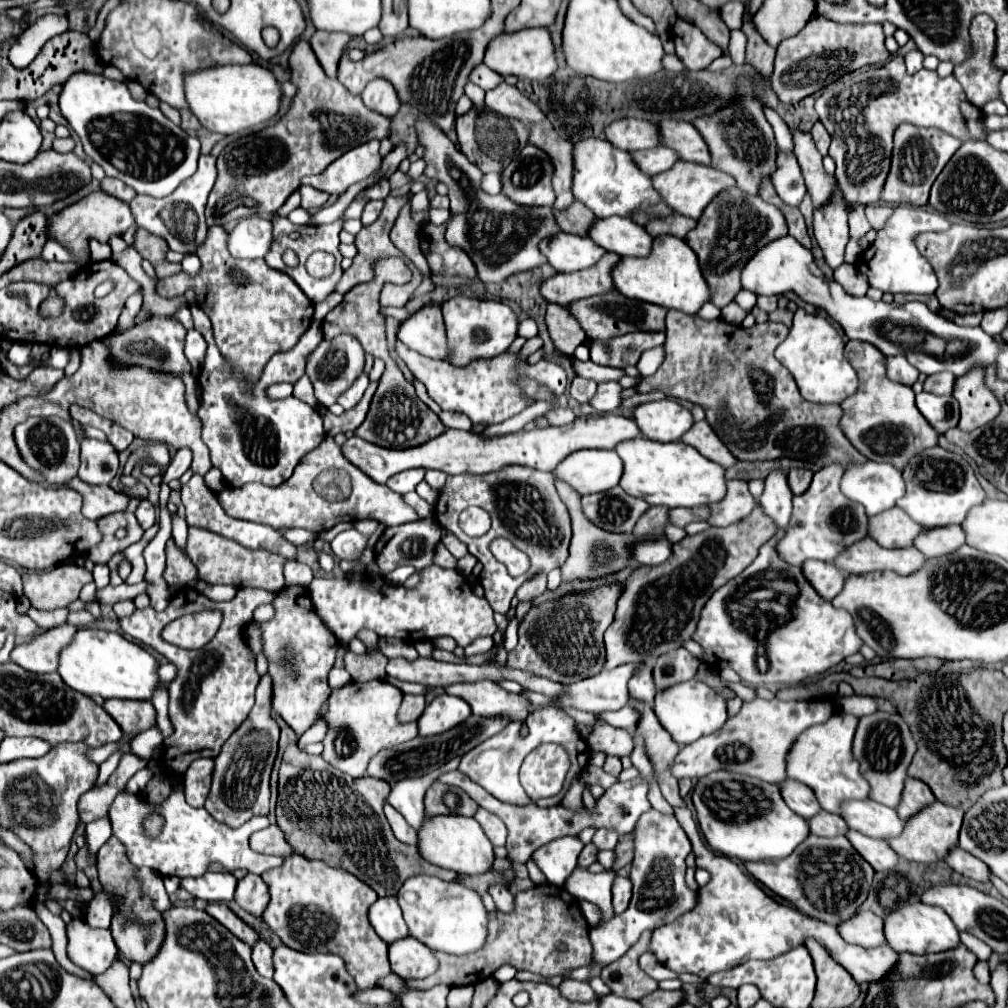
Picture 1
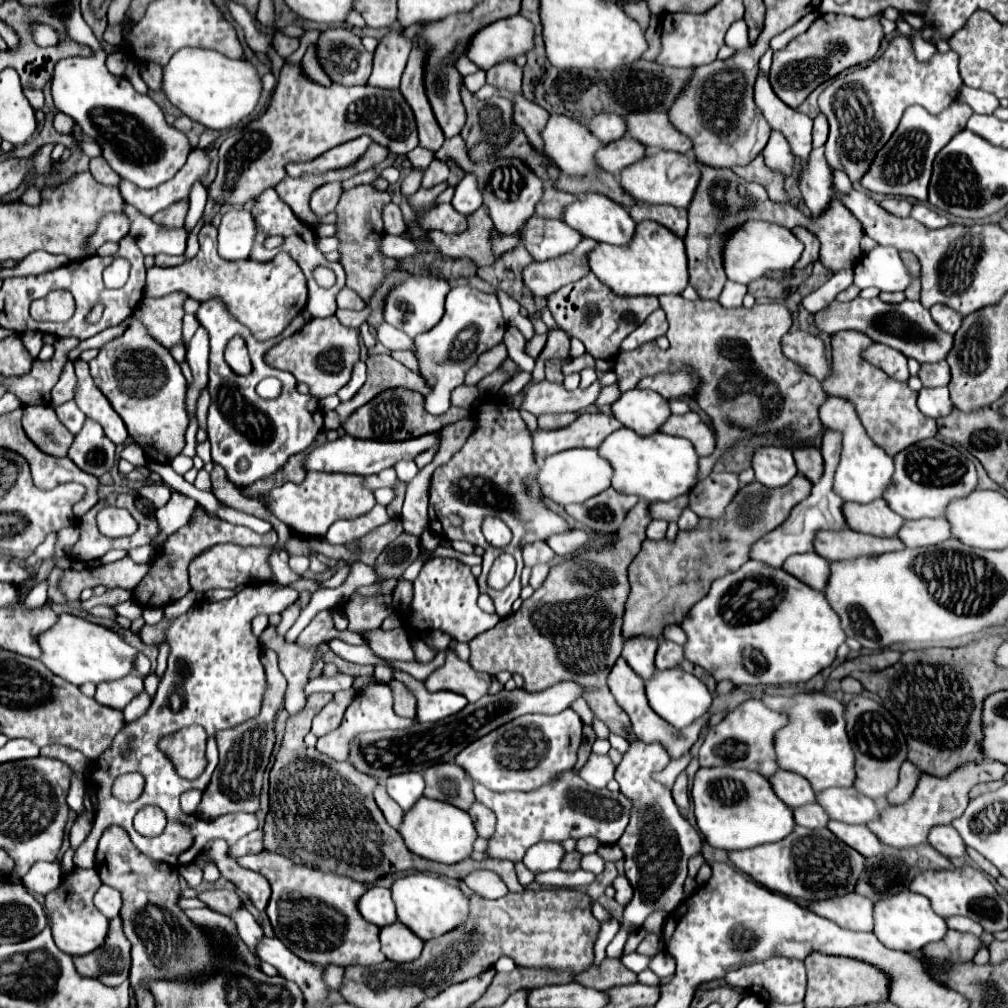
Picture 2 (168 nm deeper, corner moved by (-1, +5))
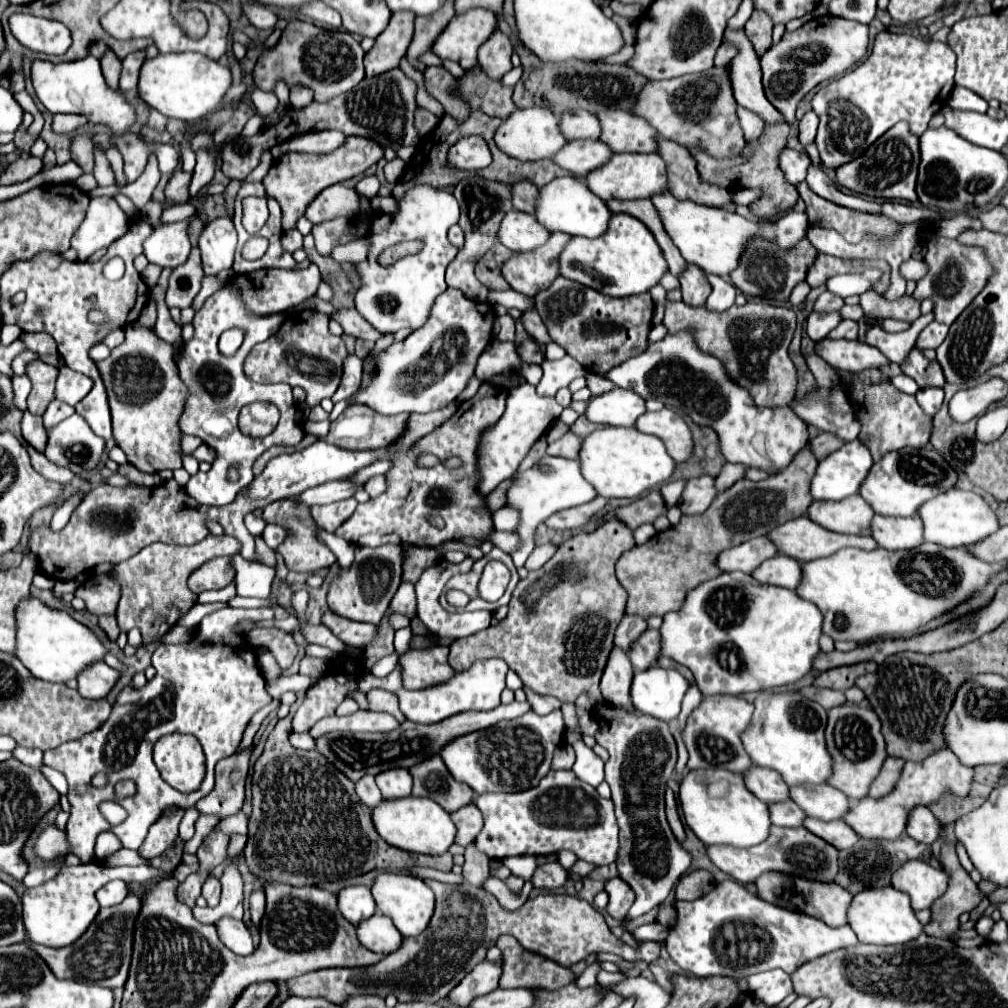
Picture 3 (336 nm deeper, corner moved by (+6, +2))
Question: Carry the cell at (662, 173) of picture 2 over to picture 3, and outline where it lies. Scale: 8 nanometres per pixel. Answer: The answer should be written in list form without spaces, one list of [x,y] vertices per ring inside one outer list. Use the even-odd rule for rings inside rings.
[[[614,153],[606,167],[588,173],[588,187],[600,199],[650,199],[652,195],[660,195],[668,191],[668,175],[664,159],[656,153]]]

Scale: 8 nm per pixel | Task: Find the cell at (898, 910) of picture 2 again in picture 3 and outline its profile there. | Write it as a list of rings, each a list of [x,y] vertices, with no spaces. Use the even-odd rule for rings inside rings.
[[[894,887],[866,889],[854,895],[848,909],[848,923],[858,935],[860,943],[872,943],[872,945],[902,945],[924,933],[924,925],[916,919],[908,895],[896,891]]]

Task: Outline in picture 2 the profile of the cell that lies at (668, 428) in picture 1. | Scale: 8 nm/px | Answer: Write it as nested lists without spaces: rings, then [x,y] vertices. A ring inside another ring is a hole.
[[[639,388],[623,392],[611,404],[611,412],[623,426],[635,430],[641,436],[657,432],[659,424],[671,416],[669,404],[663,396]]]

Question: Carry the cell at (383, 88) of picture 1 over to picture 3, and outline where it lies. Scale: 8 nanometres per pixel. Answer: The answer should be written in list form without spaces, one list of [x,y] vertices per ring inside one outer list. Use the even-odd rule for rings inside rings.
[[[410,11],[394,13],[386,31],[376,37],[374,47],[364,57],[366,77],[376,77],[384,71],[398,69],[400,59],[406,55],[406,49],[412,41],[414,17]]]

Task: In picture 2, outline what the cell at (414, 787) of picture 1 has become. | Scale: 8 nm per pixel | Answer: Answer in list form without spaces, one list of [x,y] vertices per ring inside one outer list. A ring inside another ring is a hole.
[[[407,772],[387,778],[387,792],[403,810],[409,810],[423,796],[423,788],[425,782],[419,772]]]

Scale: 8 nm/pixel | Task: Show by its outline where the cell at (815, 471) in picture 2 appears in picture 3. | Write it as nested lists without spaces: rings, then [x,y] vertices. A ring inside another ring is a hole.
[[[820,433],[818,437],[810,439],[810,451],[814,453],[814,457],[818,461],[822,461],[824,457],[828,457],[832,451],[836,451],[840,447],[842,447],[842,441],[836,439],[832,433]]]

